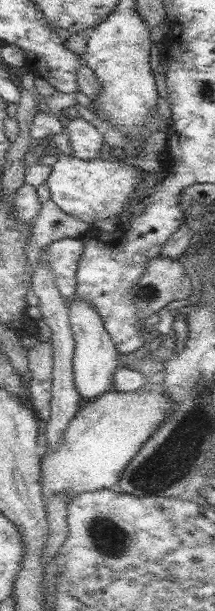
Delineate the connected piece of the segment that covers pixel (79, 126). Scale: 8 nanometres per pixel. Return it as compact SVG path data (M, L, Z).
M72 112L70 116L71 119L66 129L73 151L72 155L82 160L92 160L99 157L104 137L91 123L79 115Z

